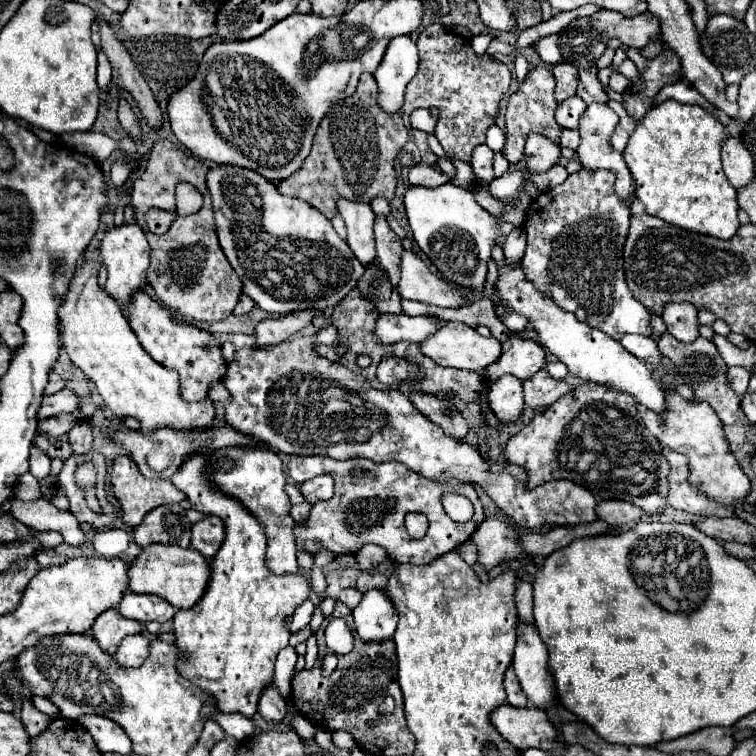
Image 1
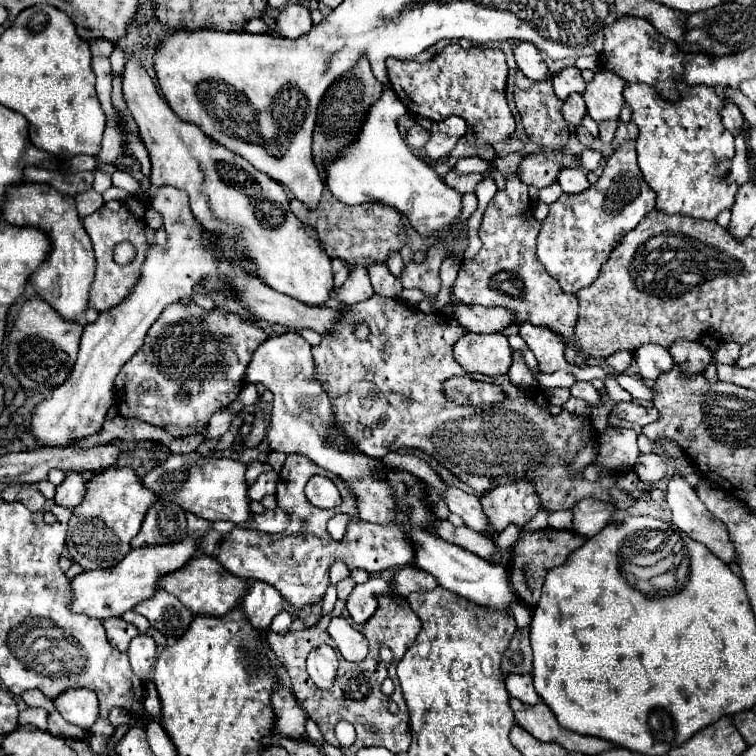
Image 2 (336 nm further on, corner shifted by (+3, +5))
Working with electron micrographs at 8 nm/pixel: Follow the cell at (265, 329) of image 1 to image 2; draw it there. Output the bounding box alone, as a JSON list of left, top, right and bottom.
[331,267,374,305]

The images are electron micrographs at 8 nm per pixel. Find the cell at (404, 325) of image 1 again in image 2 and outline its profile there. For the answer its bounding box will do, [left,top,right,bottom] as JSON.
[455,305,515,333]

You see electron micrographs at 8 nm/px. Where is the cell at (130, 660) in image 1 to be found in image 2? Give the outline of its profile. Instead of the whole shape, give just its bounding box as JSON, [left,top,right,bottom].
[127,633,157,679]

